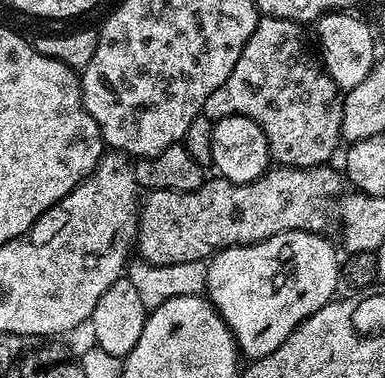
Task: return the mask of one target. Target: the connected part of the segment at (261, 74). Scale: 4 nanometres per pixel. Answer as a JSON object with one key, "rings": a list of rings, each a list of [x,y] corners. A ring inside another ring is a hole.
{"rings":[[[261,16],[233,72],[202,109],[212,122],[226,116],[250,117],[263,130],[271,160],[283,167],[325,166],[343,138],[341,90],[312,53],[304,31],[296,22]]]}

